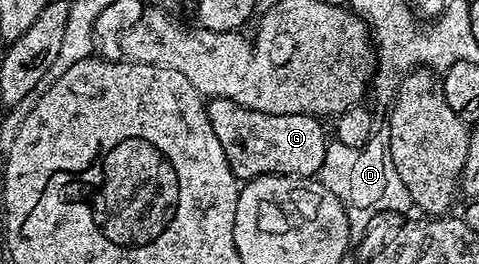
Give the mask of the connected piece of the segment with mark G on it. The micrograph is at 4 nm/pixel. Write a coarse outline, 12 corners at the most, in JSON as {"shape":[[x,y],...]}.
{"shape":[[207,102],[240,180],[318,175],[329,134],[313,114]]}

